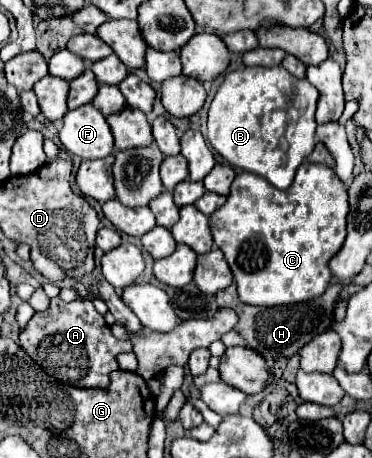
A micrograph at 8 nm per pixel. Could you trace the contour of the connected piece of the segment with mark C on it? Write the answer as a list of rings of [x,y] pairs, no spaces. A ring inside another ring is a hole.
[[[305,160],[287,190],[277,190],[257,174],[241,172],[227,202],[209,218],[213,240],[229,260],[239,300],[267,308],[321,296],[331,282],[329,260],[345,242],[347,210],[345,184],[323,164]]]

